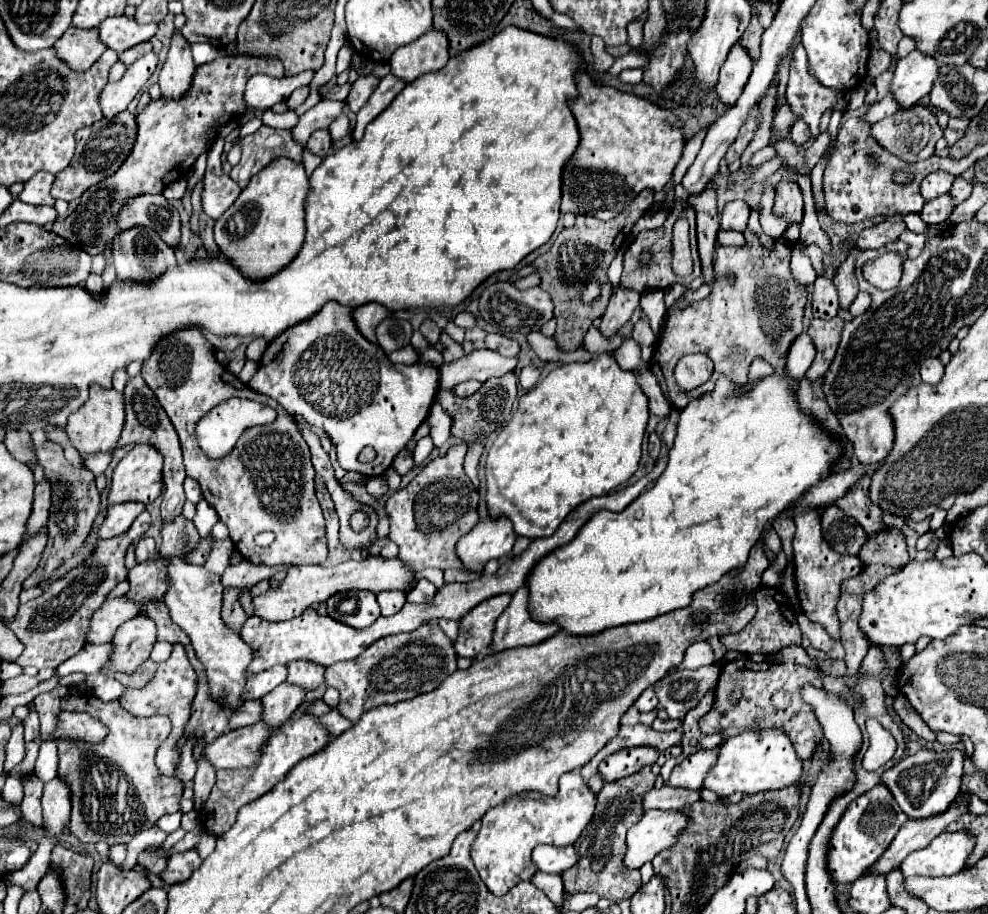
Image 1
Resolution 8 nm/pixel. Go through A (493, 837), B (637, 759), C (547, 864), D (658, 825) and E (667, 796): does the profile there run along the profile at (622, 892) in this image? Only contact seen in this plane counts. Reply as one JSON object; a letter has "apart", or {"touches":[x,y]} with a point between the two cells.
{"A":{"touches":[589,821]},"B":{"touches":[628,775]},"C":{"touches":[575,861]},"D":{"touches":[625,844]},"E":{"touches":[641,798]}}

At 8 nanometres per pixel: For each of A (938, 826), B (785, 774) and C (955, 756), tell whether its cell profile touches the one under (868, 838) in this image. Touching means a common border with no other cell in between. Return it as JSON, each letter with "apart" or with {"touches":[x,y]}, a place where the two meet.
{"A":{"touches":[886,848]},"B":"apart","C":{"touches":[894,799]}}

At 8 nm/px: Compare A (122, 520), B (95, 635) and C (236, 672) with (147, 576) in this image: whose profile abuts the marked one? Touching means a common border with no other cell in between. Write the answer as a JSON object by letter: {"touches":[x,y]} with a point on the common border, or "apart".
{"A":"apart","B":{"touches":[134,602]},"C":{"touches":[165,572]}}

